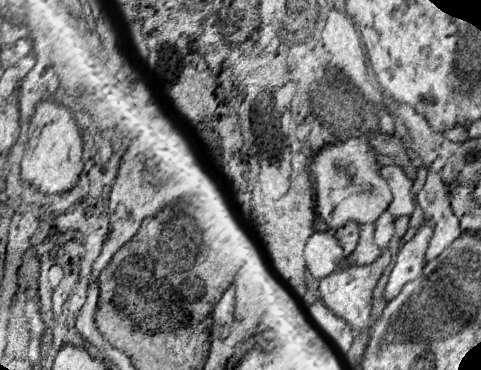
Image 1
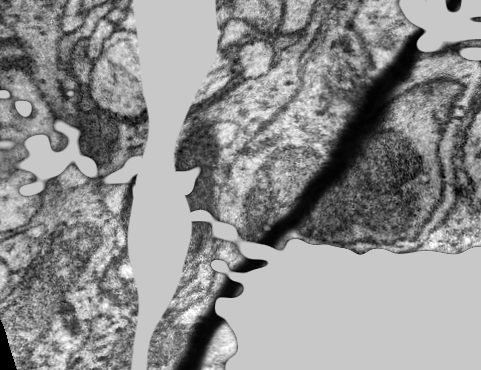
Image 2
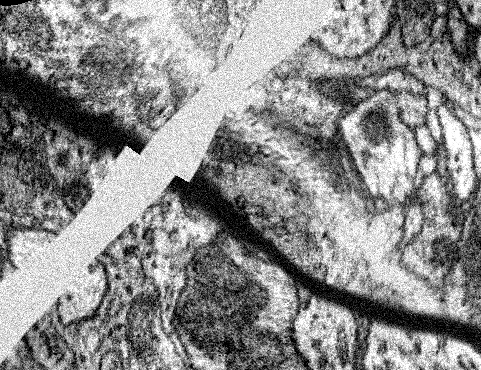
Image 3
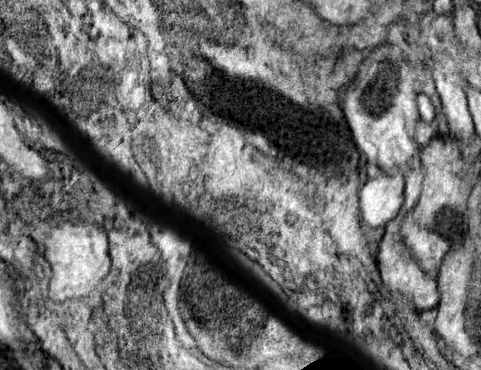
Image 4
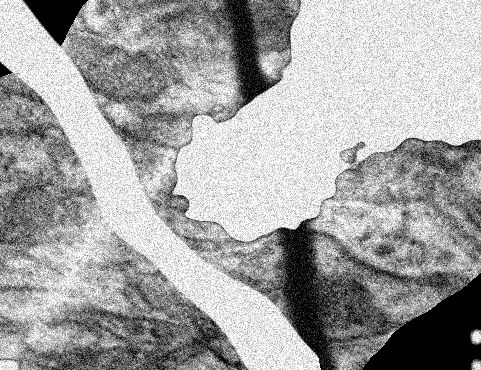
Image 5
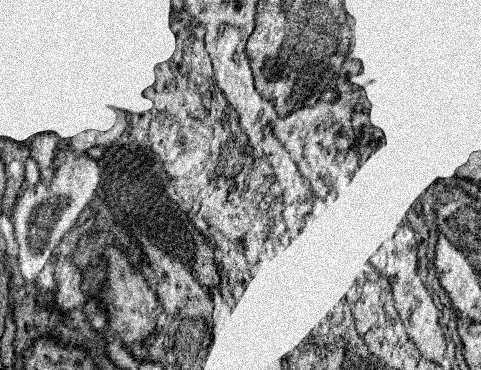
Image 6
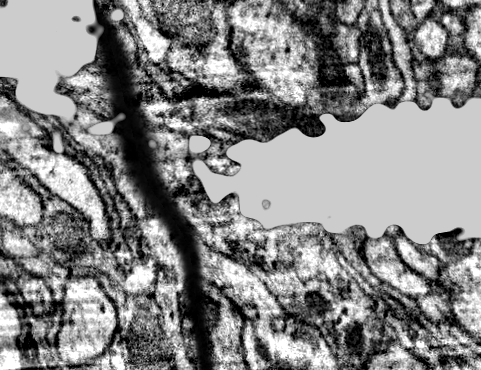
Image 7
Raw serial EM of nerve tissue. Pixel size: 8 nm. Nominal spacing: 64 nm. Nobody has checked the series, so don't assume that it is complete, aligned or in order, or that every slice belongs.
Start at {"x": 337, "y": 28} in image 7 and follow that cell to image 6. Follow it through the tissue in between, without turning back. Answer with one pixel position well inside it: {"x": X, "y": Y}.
{"x": 46, "y": 280}

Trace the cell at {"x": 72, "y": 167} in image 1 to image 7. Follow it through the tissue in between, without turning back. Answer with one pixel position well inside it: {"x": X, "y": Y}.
{"x": 90, "y": 321}

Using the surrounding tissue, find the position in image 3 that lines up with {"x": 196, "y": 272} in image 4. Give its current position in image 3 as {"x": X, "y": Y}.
{"x": 191, "y": 304}

